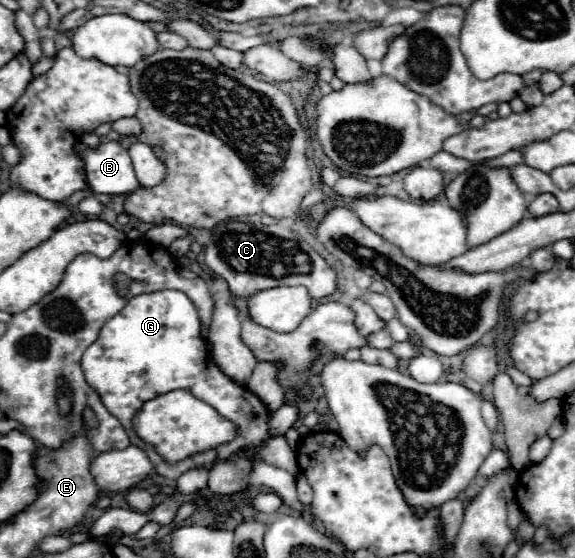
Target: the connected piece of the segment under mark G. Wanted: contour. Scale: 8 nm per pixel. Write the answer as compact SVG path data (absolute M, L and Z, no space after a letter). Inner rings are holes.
M157 291L133 297L113 319L105 323L97 341L83 353L81 367L87 383L97 391L103 405L113 413L125 427L129 439L139 449L145 449L147 457L153 461L155 473L165 479L177 479L193 467L213 469L217 463L227 461L243 451L249 461L265 461L267 465L289 471L299 479L301 471L297 467L295 451L289 447L285 435L269 435L269 409L265 403L251 393L245 385L235 383L227 377L211 357L209 343L201 337L201 319L197 307L181 291ZM185 389L197 399L203 399L215 407L223 417L231 419L239 427L239 437L231 443L213 449L211 453L193 455L175 465L167 465L151 445L143 443L131 429L131 419L141 405L157 395Z

